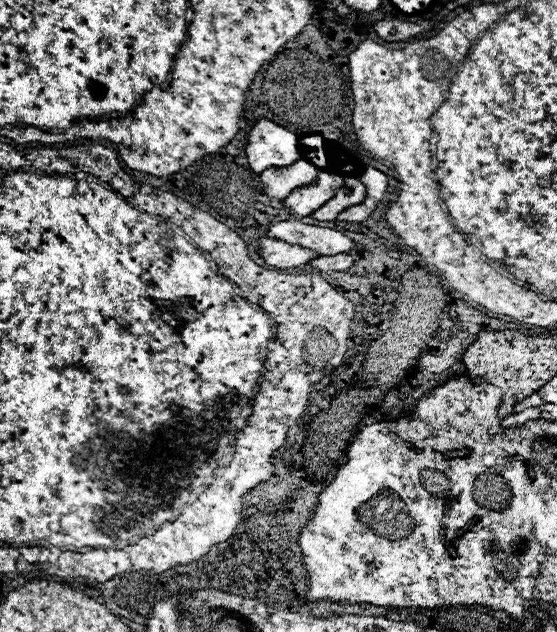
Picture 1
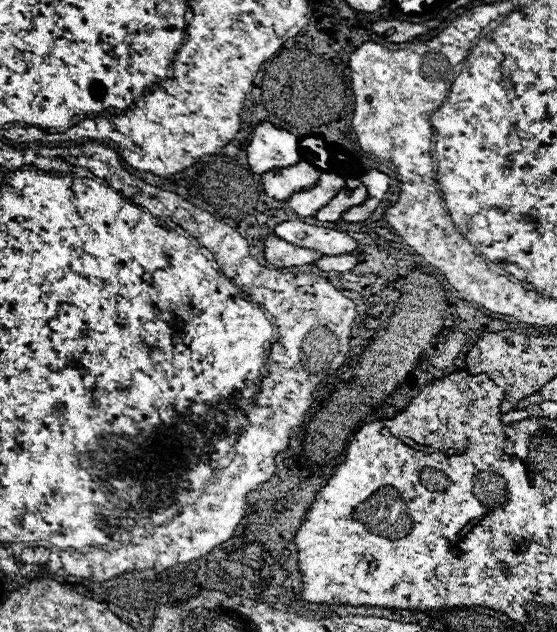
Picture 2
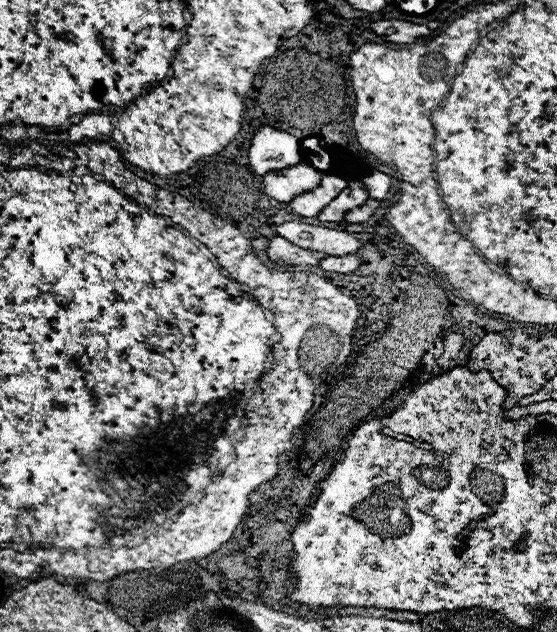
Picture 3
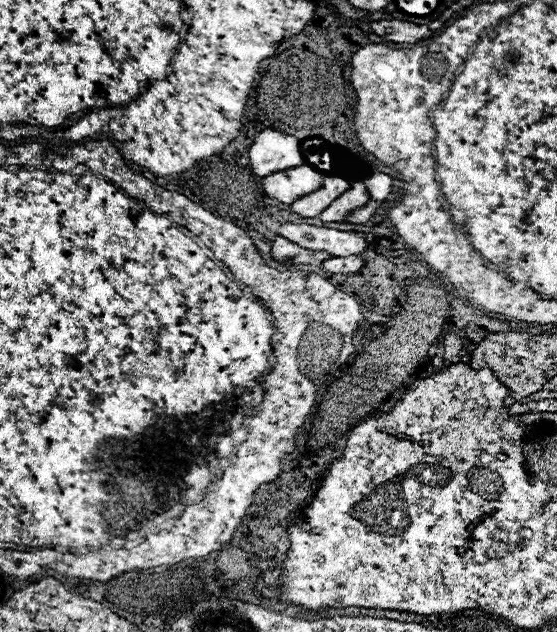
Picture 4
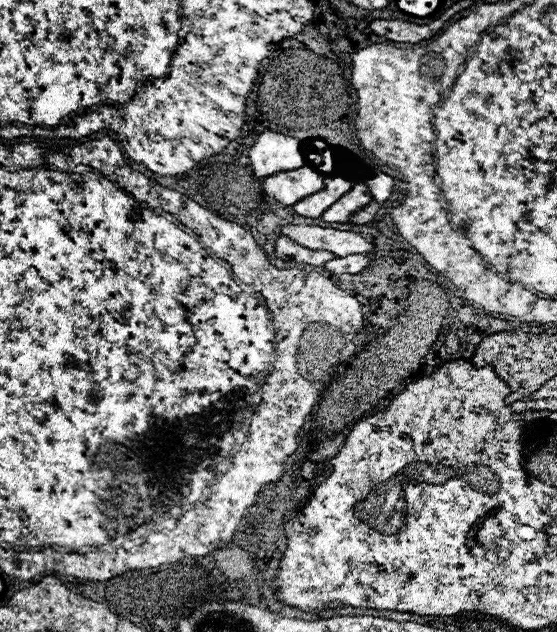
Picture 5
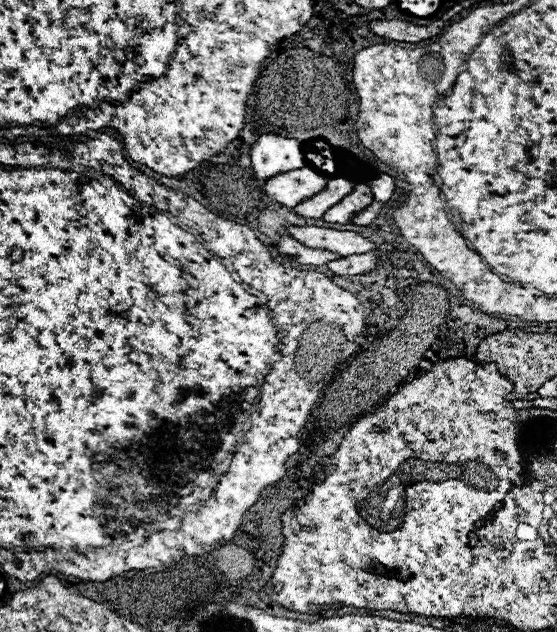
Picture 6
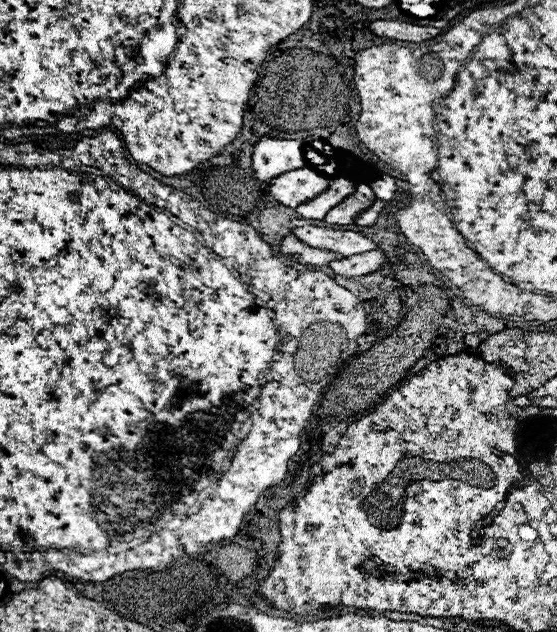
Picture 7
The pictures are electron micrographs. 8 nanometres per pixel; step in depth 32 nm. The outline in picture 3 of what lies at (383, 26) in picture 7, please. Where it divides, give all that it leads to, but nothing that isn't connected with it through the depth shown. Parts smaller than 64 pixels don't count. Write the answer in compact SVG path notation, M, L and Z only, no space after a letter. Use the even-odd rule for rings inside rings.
M378 20L372 22L372 32L382 36L386 42L394 44L410 44L416 42L416 38L430 36L430 28L422 24L412 24L406 20Z

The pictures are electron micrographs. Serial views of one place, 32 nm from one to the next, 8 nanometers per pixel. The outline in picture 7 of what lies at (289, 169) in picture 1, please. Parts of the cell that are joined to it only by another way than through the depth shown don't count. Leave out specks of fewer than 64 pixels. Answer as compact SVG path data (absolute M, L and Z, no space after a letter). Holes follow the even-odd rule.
M300 168L294 172L286 172L282 176L276 176L268 186L268 194L278 200L280 204L288 208L296 208L298 204L318 196L318 192L324 192L328 184L328 178L318 174L312 168Z

